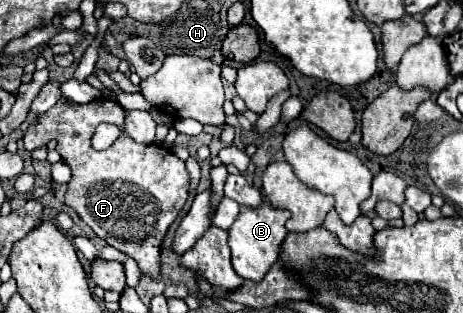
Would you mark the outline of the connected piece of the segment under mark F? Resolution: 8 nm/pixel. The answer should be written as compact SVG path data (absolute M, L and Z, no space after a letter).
M63 96L59 104L45 116L37 116L35 124L27 128L24 147L31 152L42 146L42 136L55 138L57 152L73 172L65 204L109 246L131 256L143 274L157 276L163 232L167 232L187 202L189 174L185 162L163 146L137 144L127 134L121 134L107 150L93 152L91 136L101 122L123 126L125 110L109 98L77 104Z

